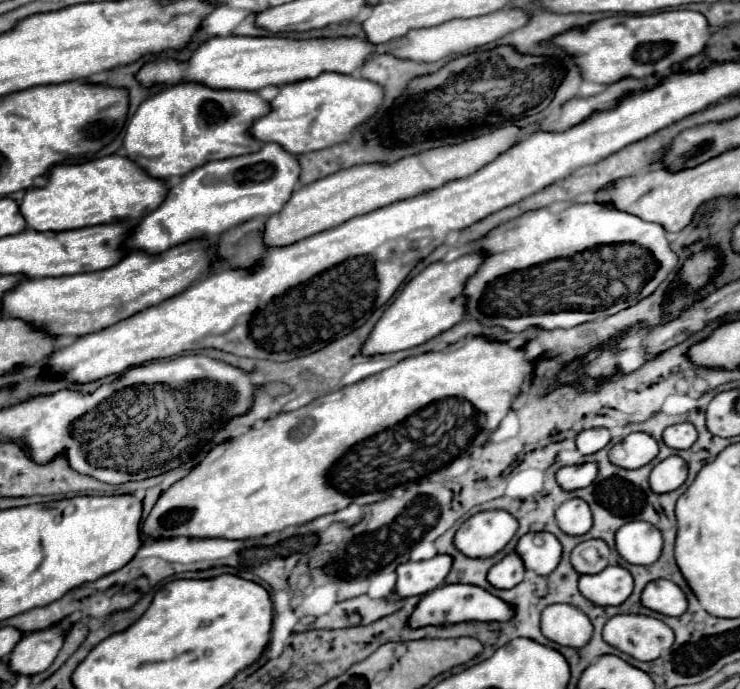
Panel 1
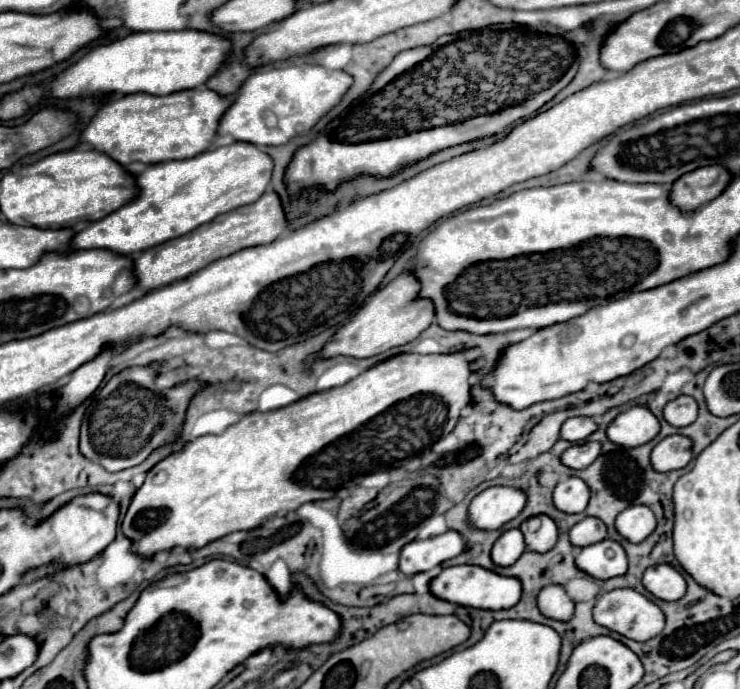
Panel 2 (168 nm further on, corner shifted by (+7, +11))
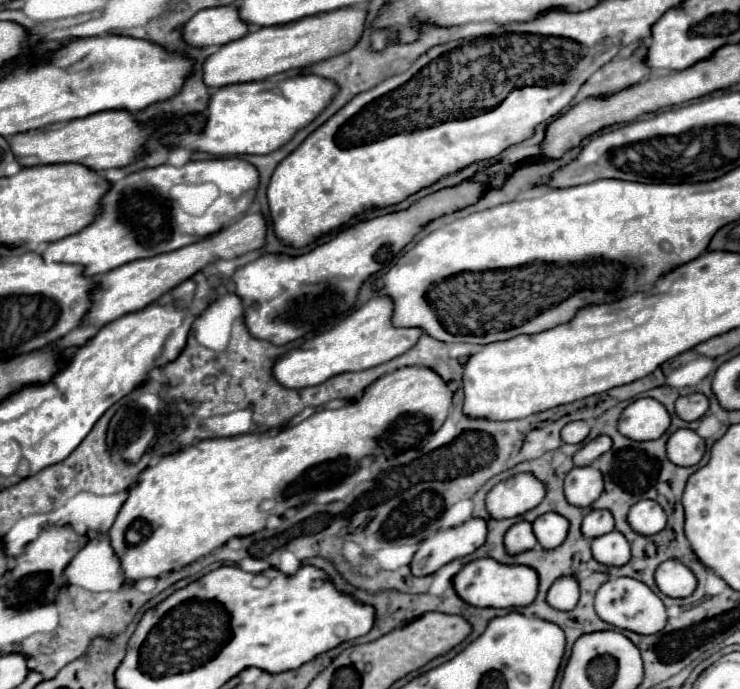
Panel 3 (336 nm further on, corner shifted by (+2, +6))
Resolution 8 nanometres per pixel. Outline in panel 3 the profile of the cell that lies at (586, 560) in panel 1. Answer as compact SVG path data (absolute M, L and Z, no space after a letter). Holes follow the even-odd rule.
M591 510L581 524L581 532L585 538L597 538L603 534L609 534L613 530L613 516L607 510Z

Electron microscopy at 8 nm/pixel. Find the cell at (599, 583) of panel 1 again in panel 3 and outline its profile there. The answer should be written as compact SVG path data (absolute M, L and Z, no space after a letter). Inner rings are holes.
M617 530L603 534L599 538L593 538L591 552L593 552L593 558L605 566L625 566L631 560L629 542Z

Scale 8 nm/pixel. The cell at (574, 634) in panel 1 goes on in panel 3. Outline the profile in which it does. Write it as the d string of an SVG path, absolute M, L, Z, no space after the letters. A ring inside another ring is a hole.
M559 578L547 592L547 602L555 610L573 610L579 600L579 586L575 578Z

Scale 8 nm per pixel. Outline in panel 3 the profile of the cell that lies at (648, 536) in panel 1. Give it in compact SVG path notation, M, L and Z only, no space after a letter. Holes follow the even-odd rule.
M641 500L635 506L631 506L627 516L629 526L641 534L641 536L653 536L661 532L667 524L667 516L663 508L653 500Z

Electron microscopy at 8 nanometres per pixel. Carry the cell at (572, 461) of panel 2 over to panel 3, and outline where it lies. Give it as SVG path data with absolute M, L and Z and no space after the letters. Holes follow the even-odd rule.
M599 436L599 438L595 438L595 440L591 440L591 442L587 442L575 456L573 456L573 462L575 462L575 466L591 466L591 464L595 464L595 460L601 456L601 454L605 454L605 452L609 452L611 450L611 438L609 436Z

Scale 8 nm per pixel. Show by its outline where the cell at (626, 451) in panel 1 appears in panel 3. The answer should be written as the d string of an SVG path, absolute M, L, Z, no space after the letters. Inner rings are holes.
M639 398L623 410L619 418L619 432L635 442L645 442L661 438L669 424L671 418L661 402L653 398Z

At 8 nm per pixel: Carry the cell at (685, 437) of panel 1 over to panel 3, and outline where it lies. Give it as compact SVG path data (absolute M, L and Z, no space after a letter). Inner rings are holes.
M689 394L689 396L681 396L675 402L675 412L681 420L685 422L693 422L699 420L709 408L709 400L703 394Z

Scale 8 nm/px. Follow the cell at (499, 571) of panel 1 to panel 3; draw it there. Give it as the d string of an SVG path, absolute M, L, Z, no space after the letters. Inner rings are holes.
M529 522L513 524L505 534L505 550L507 554L521 554L525 550L533 550L537 546L537 538L533 536Z

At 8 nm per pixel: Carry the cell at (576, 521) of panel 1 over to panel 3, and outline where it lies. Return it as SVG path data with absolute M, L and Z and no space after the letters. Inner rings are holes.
M595 466L573 468L565 478L565 498L571 506L589 508L603 490L601 472Z

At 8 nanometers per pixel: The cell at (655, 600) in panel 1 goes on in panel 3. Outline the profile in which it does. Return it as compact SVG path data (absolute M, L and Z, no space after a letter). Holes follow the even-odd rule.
M677 560L663 562L655 572L655 582L659 590L669 598L687 598L697 586L693 572Z

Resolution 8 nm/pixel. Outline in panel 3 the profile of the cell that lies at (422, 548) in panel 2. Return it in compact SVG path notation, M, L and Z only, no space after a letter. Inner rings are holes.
M471 518L459 528L449 528L427 538L415 552L409 568L415 576L429 576L441 566L473 554L487 536L485 520Z

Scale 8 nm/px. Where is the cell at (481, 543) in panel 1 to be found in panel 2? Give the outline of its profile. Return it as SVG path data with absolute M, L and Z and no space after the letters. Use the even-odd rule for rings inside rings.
M488 487L478 493L468 509L478 529L500 529L526 505L526 493L518 487Z

